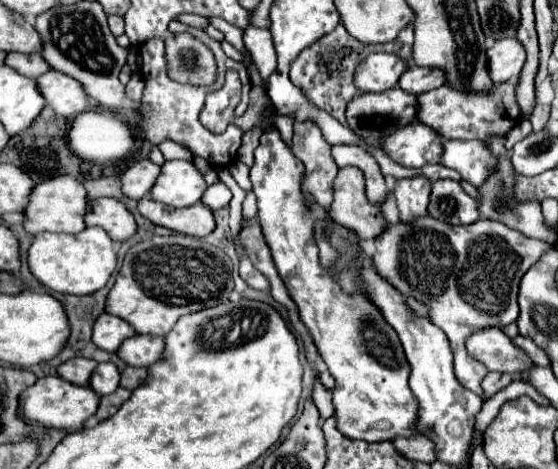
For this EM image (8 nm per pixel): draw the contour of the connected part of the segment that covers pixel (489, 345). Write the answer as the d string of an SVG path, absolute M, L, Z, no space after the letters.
M496 327L474 333L466 341L466 347L474 359L482 361L488 367L488 371L518 375L534 367L526 353L522 353L522 349L516 349L512 339Z

